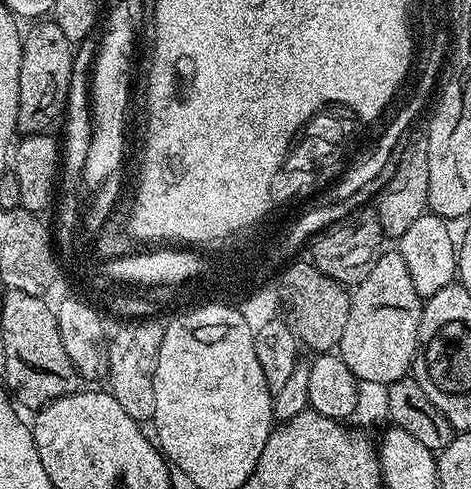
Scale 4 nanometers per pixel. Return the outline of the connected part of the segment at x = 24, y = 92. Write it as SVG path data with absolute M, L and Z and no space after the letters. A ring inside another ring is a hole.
M43 19L31 30L26 30L23 37L23 50L21 51L21 83L19 84L19 106L17 107L18 132L23 135L32 133L46 133L52 127L51 124L58 122L64 116L67 108L67 96L69 95L69 79L73 75L73 59L75 49L73 42L65 39L61 27L53 19Z

